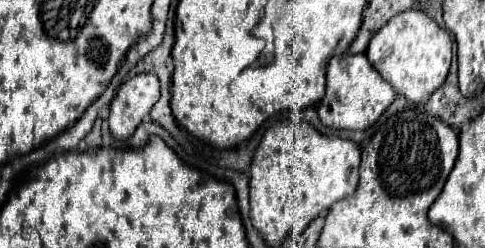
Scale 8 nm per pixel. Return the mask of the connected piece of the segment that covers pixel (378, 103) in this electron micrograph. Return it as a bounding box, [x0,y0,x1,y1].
[318,54,394,130]

